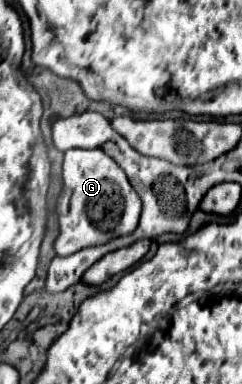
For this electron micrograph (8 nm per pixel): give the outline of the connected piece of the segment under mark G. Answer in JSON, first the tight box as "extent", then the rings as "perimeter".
{"extent":[55,149,141,257],"perimeter":[[[69,149],[63,161],[63,191],[69,193],[69,205],[59,213],[61,233],[55,251],[61,257],[73,255],[85,247],[103,245],[115,237],[135,231],[141,215],[141,199],[131,187],[125,171],[101,149]]]}

